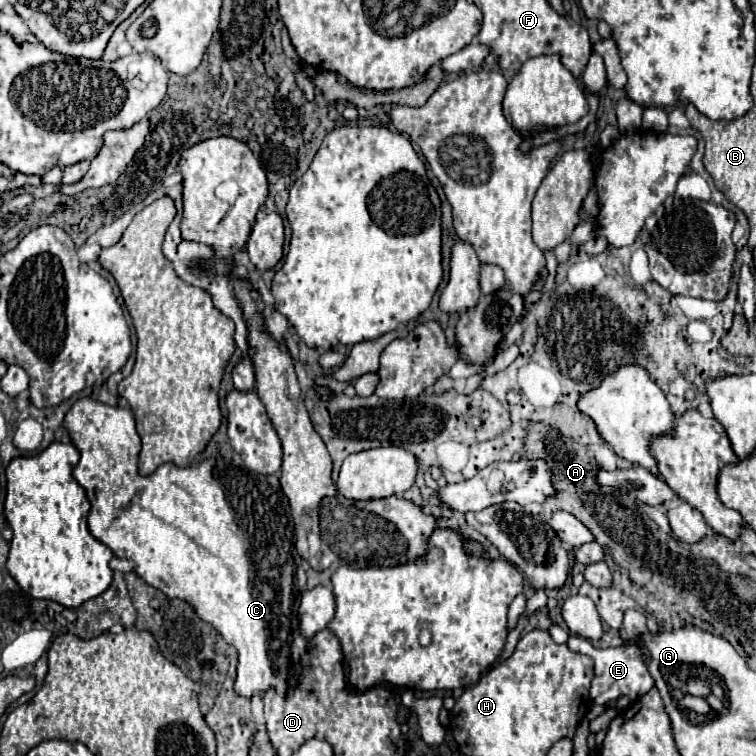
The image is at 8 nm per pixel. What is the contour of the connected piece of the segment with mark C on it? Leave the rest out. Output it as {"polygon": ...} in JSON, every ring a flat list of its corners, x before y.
{"polygon":[[80,398,70,408,64,428,80,452,74,478,86,490,92,504,88,514,92,536,106,544,114,556,130,558,144,582,156,586,168,598,188,602,198,618,214,626,236,648,238,676,234,690,238,696,264,696,270,688,286,696,296,688,302,672,300,660,312,650,310,640,298,632,298,606,306,590,306,572,294,548,294,522,278,476,254,474,222,456,204,458,200,464,186,468,164,464,158,472,142,476,138,472,141,438,132,412,92,398]]}

